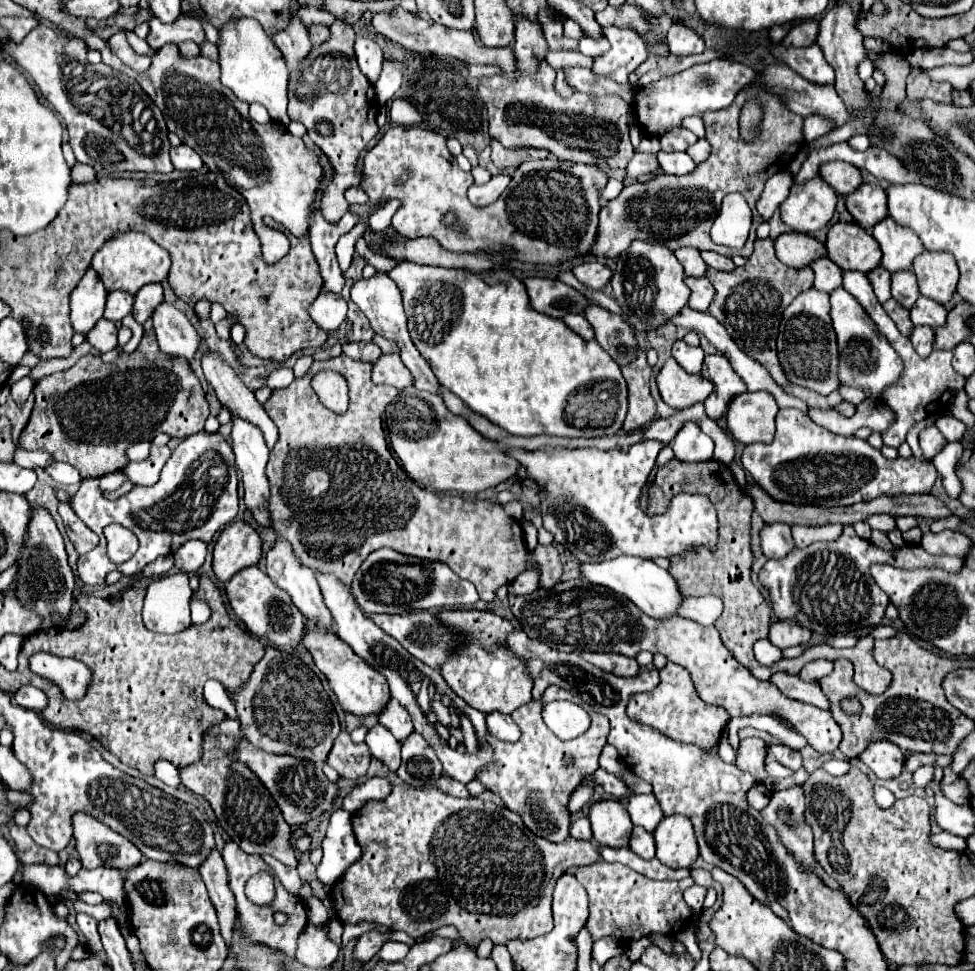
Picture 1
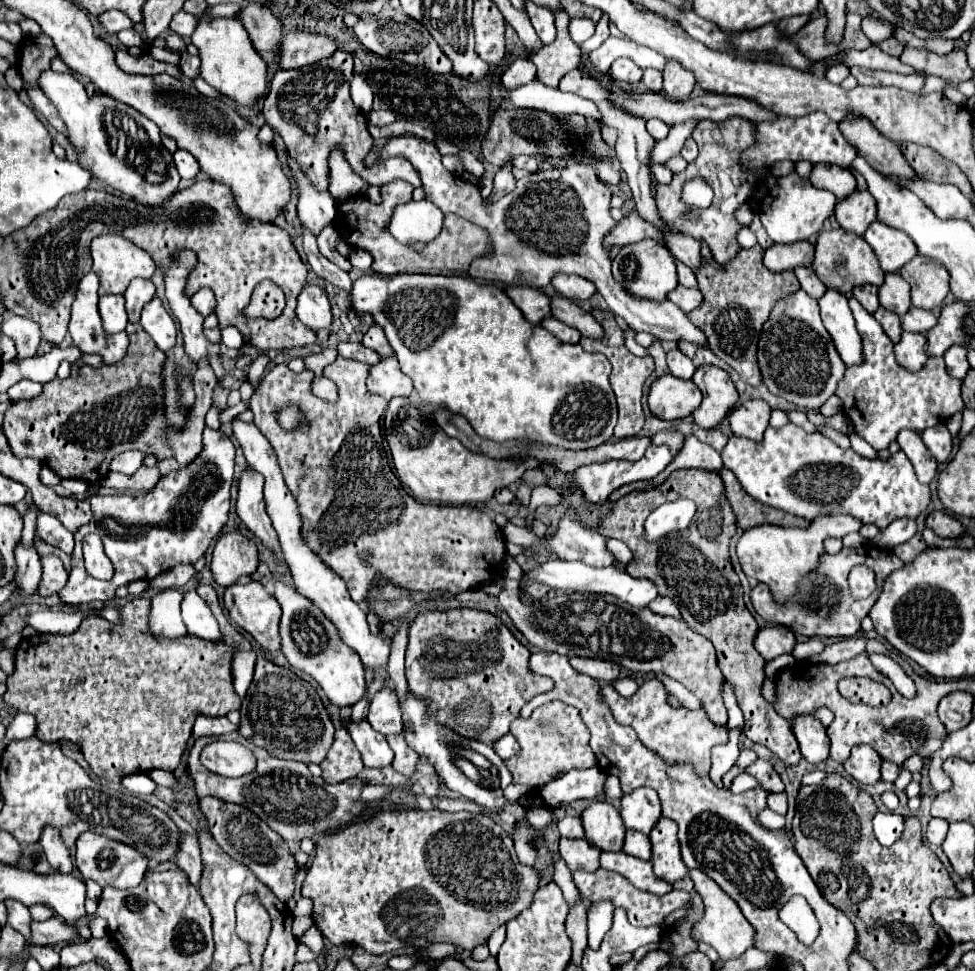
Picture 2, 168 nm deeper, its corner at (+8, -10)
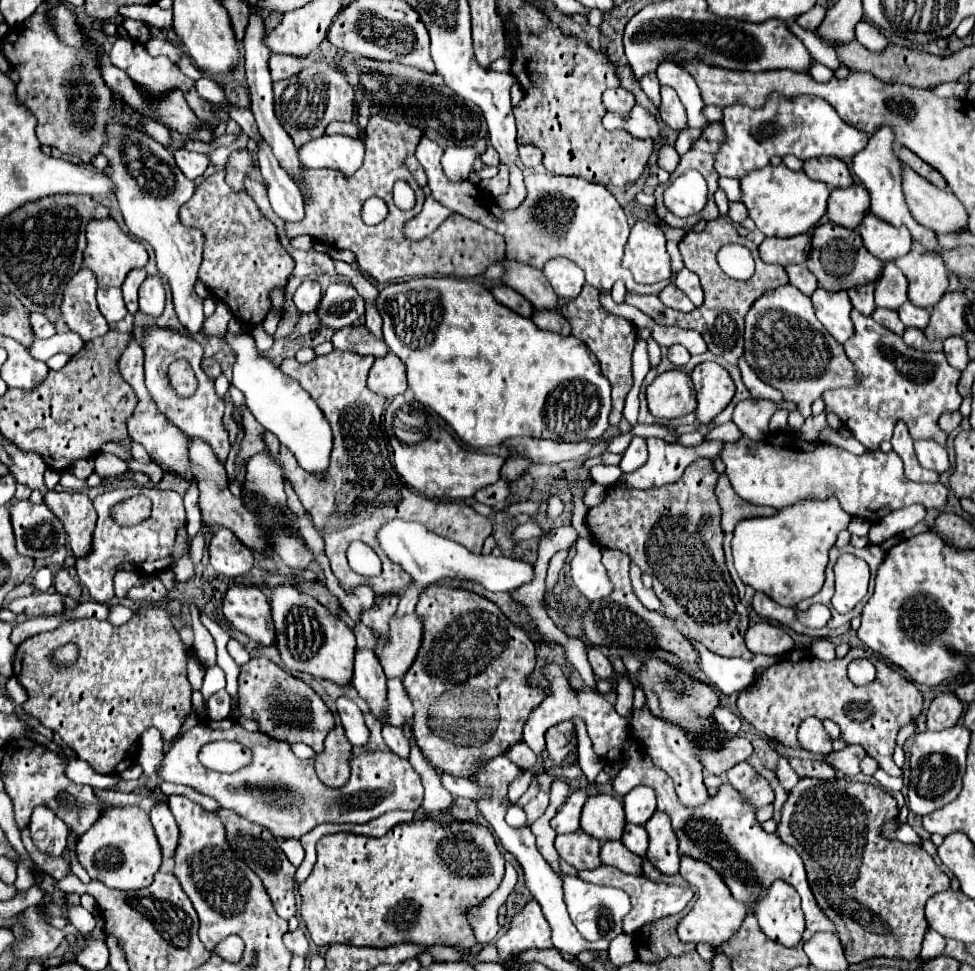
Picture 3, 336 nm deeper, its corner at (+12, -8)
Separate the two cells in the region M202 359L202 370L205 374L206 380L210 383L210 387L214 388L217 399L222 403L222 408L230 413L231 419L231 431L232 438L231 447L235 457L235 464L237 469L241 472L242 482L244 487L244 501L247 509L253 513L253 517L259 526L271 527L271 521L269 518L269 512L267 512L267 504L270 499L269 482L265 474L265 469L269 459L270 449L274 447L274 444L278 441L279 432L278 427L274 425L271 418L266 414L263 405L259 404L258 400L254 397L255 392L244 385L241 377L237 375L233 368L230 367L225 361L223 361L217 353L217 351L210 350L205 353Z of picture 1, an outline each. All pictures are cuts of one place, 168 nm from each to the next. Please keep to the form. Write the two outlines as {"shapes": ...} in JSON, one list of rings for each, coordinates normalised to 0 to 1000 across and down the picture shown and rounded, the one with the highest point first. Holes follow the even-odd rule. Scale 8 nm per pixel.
{"shapes":[[[[215,360],[206,370],[210,389],[219,400],[226,415],[265,440],[274,461],[280,461],[286,450],[285,440],[261,409],[262,404],[250,396],[247,388],[227,370],[223,361]]],[[[228,418],[230,422],[236,425],[238,451],[237,460],[241,471],[243,483],[247,486],[250,502],[250,516],[253,524],[259,528],[259,532],[266,542],[278,543],[276,527],[274,527],[274,519],[277,514],[276,496],[272,488],[272,483],[276,473],[277,462],[274,461],[273,453],[265,440],[252,432],[244,428],[243,424],[239,424],[236,420]]]]}

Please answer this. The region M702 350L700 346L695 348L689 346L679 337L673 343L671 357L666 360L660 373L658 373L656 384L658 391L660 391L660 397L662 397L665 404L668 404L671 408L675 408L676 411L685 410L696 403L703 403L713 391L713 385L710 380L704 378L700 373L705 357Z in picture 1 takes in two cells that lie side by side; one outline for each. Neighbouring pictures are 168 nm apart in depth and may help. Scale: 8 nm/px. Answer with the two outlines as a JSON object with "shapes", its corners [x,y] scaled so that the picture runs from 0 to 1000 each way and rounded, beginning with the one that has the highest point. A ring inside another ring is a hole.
{"shapes":[[[[696,347],[688,359],[688,368],[691,368],[693,373],[699,377],[706,385],[716,385],[720,381],[720,374],[722,372],[722,361],[716,357],[710,357],[704,354],[702,350]]],[[[691,368],[685,369],[673,389],[677,409],[693,423],[721,415],[731,403],[731,396],[716,385],[706,385]]]]}

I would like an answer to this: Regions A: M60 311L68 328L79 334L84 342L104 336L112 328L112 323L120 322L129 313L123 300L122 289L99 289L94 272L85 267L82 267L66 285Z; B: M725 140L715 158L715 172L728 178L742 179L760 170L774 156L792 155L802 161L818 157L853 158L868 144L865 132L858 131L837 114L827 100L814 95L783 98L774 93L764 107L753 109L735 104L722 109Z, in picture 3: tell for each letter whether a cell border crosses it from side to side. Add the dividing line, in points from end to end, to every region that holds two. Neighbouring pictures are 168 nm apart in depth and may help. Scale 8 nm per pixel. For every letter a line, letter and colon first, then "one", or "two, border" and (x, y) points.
A: two, border (98, 288), (95, 294), (97, 307), (101, 315), (110, 324)
B: one

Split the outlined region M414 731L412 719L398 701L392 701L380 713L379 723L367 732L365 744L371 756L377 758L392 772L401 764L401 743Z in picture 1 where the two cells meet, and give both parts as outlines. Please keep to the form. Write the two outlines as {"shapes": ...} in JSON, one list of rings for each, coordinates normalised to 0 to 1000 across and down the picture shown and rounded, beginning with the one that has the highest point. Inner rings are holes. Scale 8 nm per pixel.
{"shapes":[[[[404,720],[396,727],[396,731],[390,734],[389,745],[396,748],[404,760],[411,765],[425,753],[425,747],[417,731]]],[[[391,745],[386,746],[376,754],[374,766],[381,779],[387,781],[402,795],[407,795],[411,787],[411,764],[404,760],[402,754]]]]}

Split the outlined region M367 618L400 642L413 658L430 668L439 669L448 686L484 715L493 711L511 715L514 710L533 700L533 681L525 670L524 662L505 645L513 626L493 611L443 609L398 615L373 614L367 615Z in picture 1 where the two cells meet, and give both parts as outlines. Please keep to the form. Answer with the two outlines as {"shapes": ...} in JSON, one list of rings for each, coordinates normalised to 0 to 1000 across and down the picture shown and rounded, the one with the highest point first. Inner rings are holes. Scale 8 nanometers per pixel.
{"shapes":[[[[454,627],[447,630],[452,640],[475,652],[477,661],[456,684],[451,687],[459,706],[484,729],[502,735],[506,732],[524,736],[527,731],[547,721],[547,701],[538,690],[535,680],[527,676],[518,664],[526,645],[522,639],[506,629],[477,627]]],[[[422,629],[417,632],[383,632],[376,633],[393,651],[402,655],[416,667],[418,673],[441,688],[451,689],[457,679],[462,679],[472,666],[475,666],[477,657],[473,650],[452,640],[447,630]]]]}

